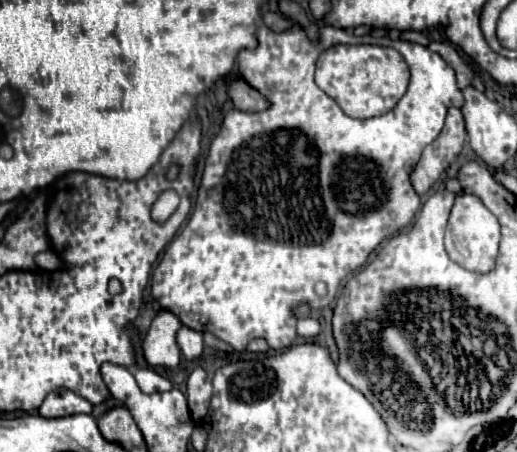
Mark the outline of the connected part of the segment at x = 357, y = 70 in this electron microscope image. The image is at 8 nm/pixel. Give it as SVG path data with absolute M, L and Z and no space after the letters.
M334 46L338 54L334 54L334 66L326 70L326 52L322 52L318 70L316 70L316 82L326 94L330 94L334 100L342 104L342 110L346 114L356 118L370 118L378 114L386 114L392 110L402 94L406 92L406 86L410 82L410 70L406 62L402 62L402 54L398 54L394 48L384 46Z

